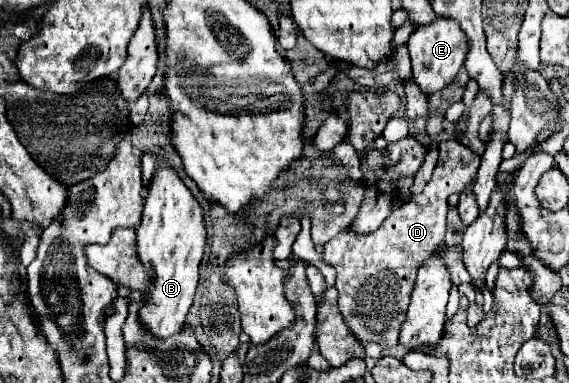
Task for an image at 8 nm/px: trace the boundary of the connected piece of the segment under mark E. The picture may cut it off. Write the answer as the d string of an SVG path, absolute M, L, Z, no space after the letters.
M436 19L430 25L420 25L408 39L408 49L412 57L412 75L422 93L432 95L442 91L448 83L454 81L458 69L466 57L466 35L458 31L458 23L450 23L450 19Z

